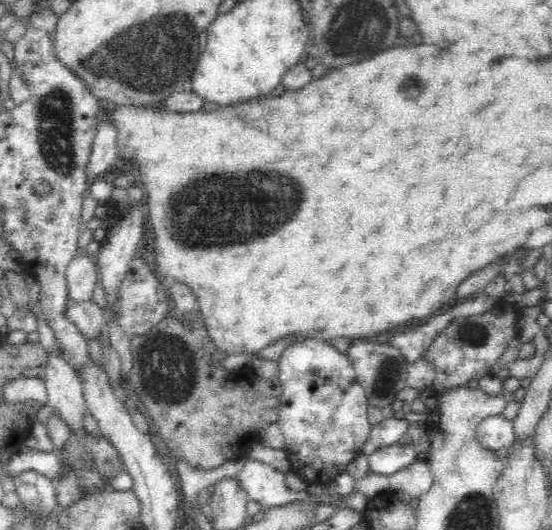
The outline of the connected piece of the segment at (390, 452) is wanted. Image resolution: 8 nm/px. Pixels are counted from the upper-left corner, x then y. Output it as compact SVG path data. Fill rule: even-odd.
M391 444L368 455L367 469L369 473L390 476L417 459L419 458L413 445Z

